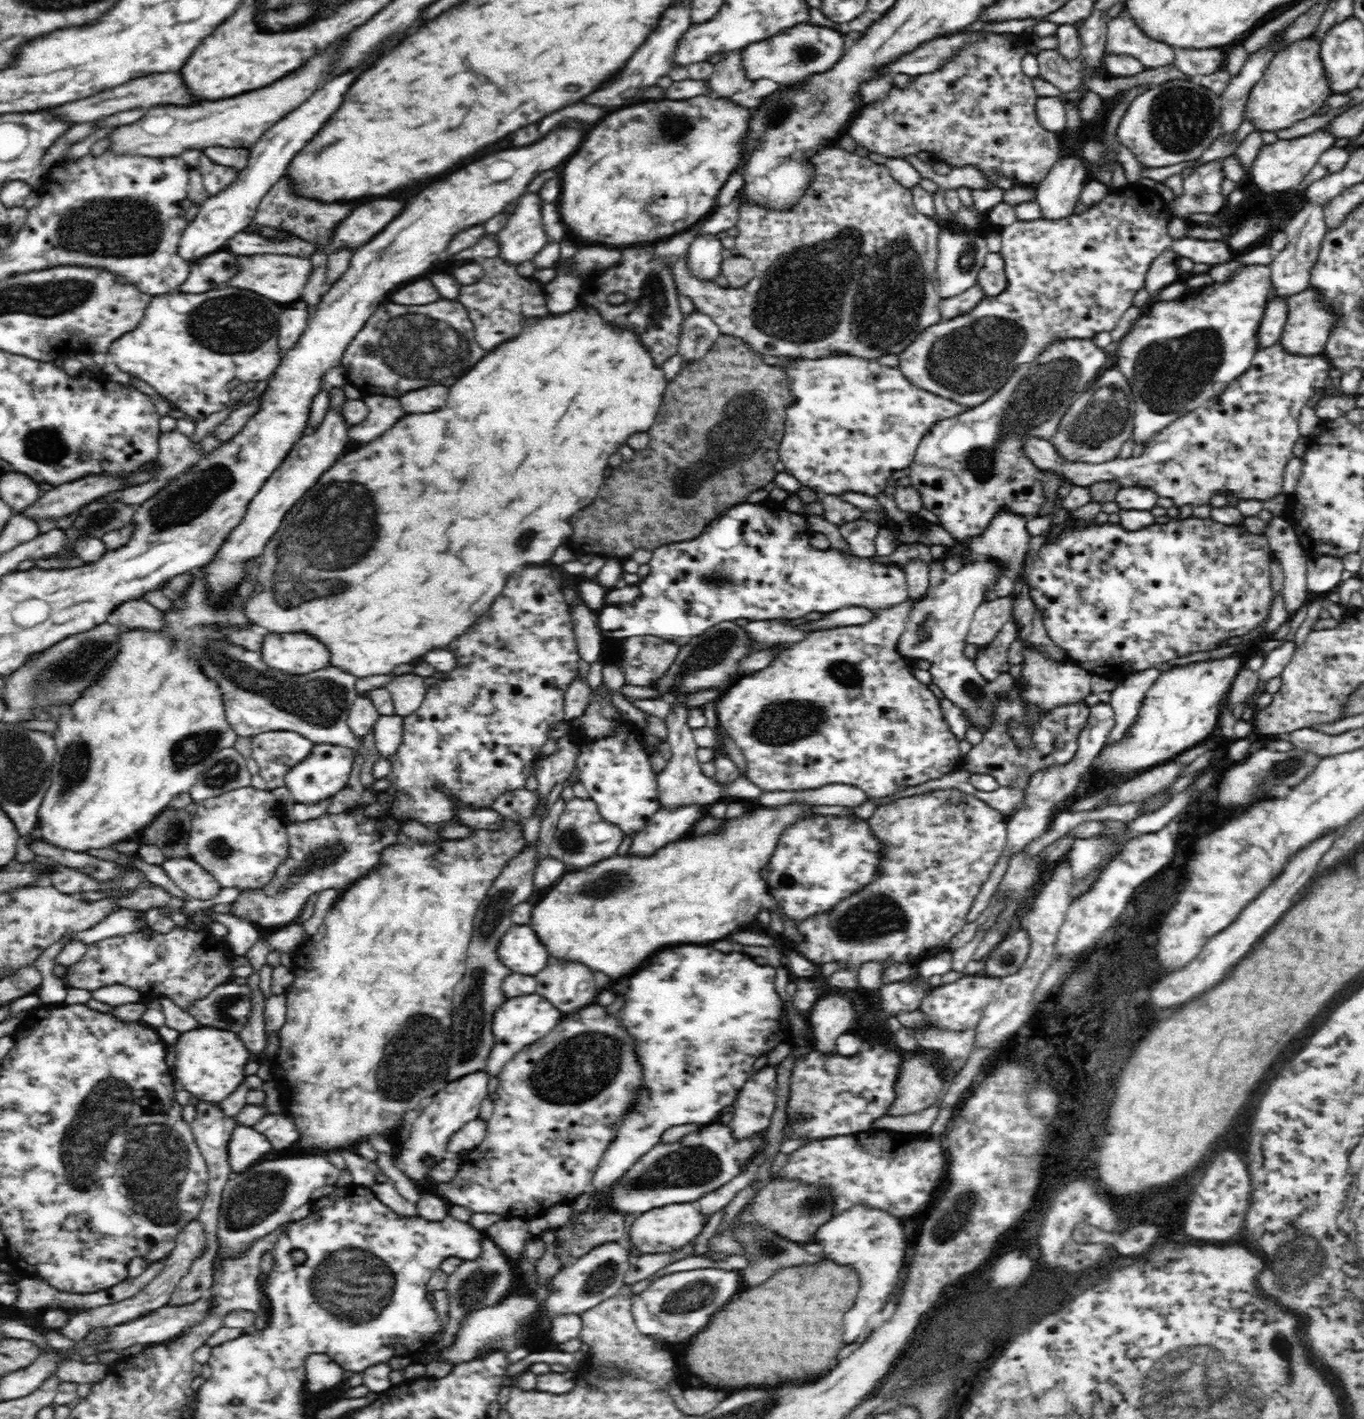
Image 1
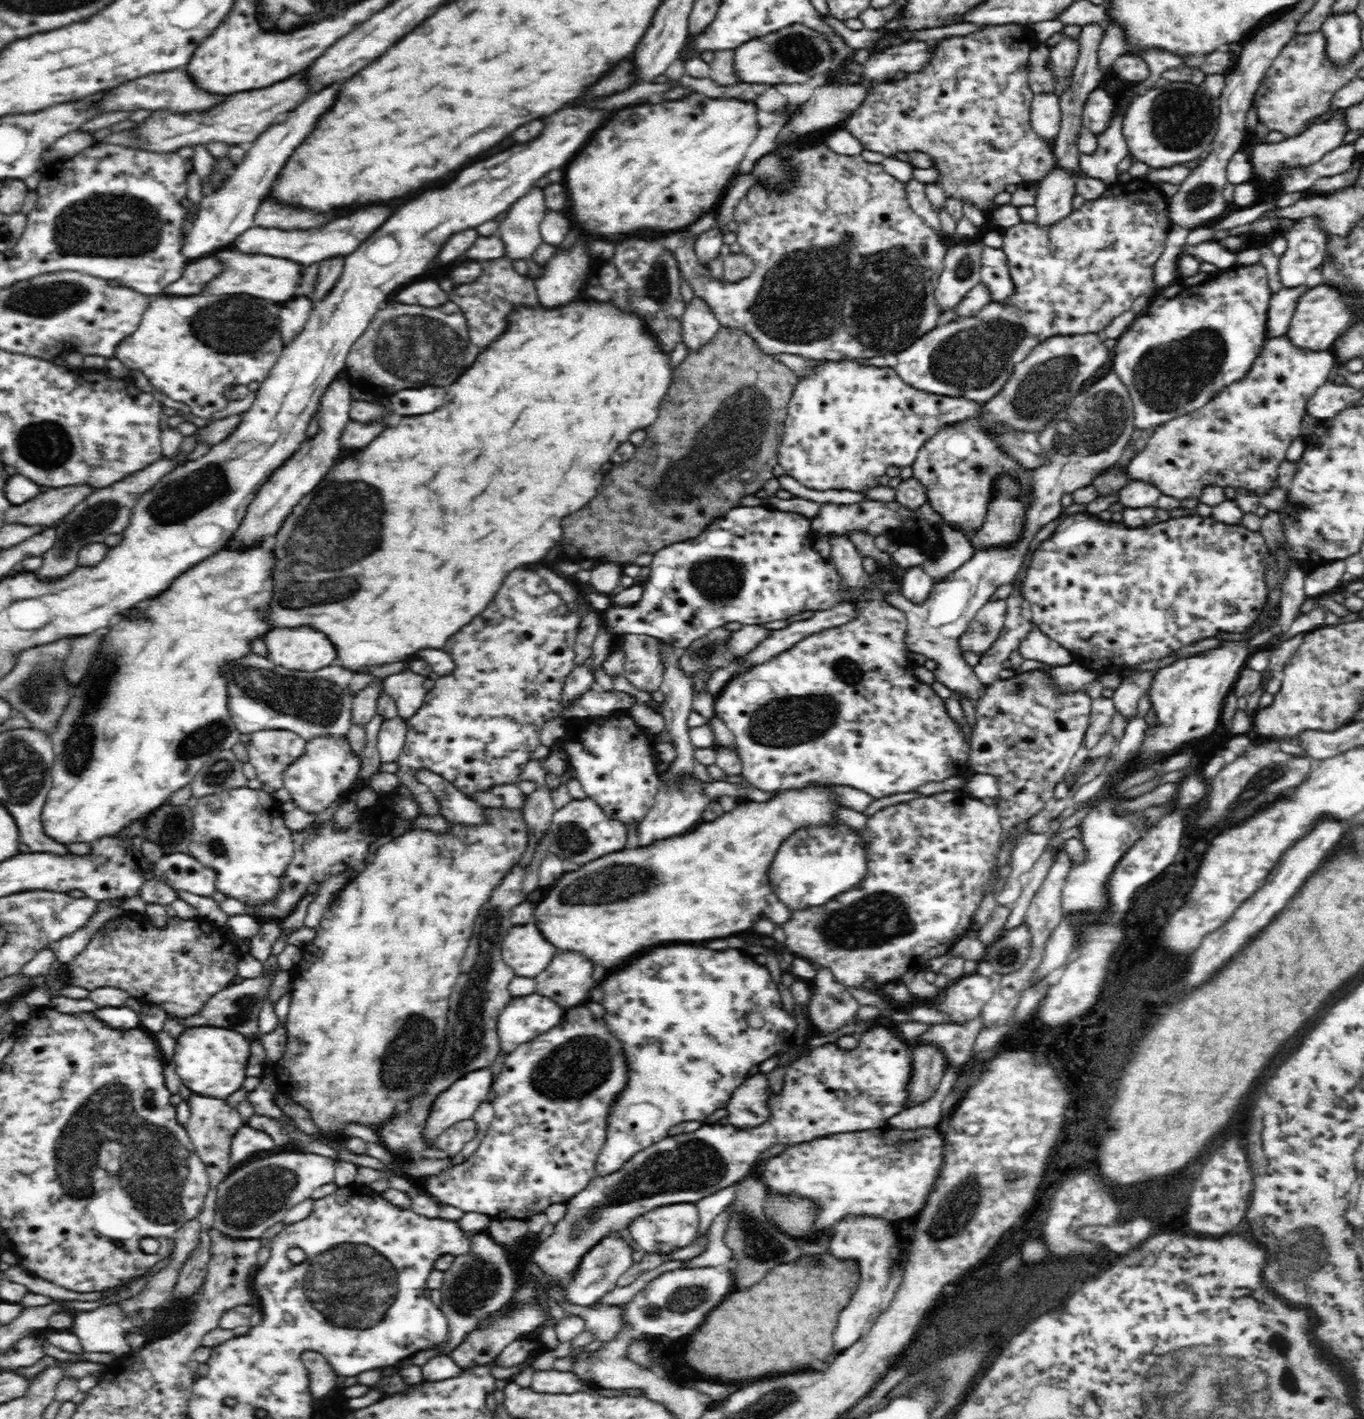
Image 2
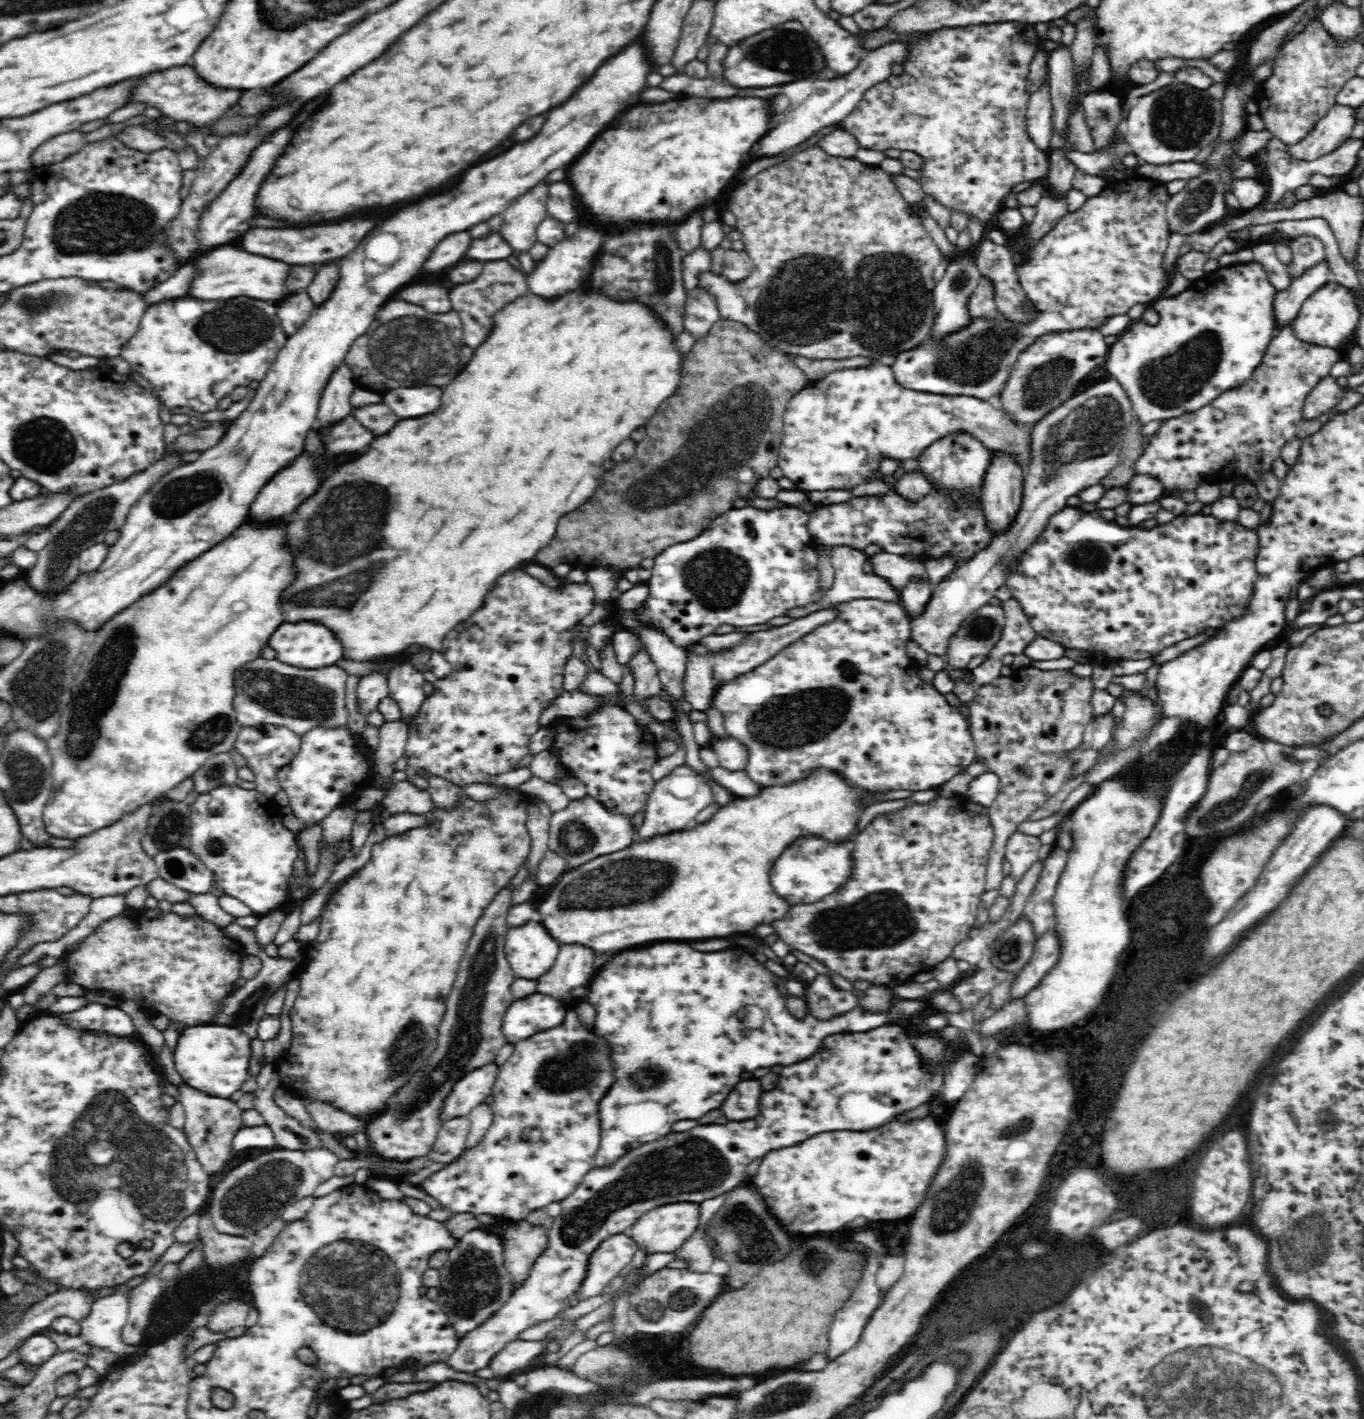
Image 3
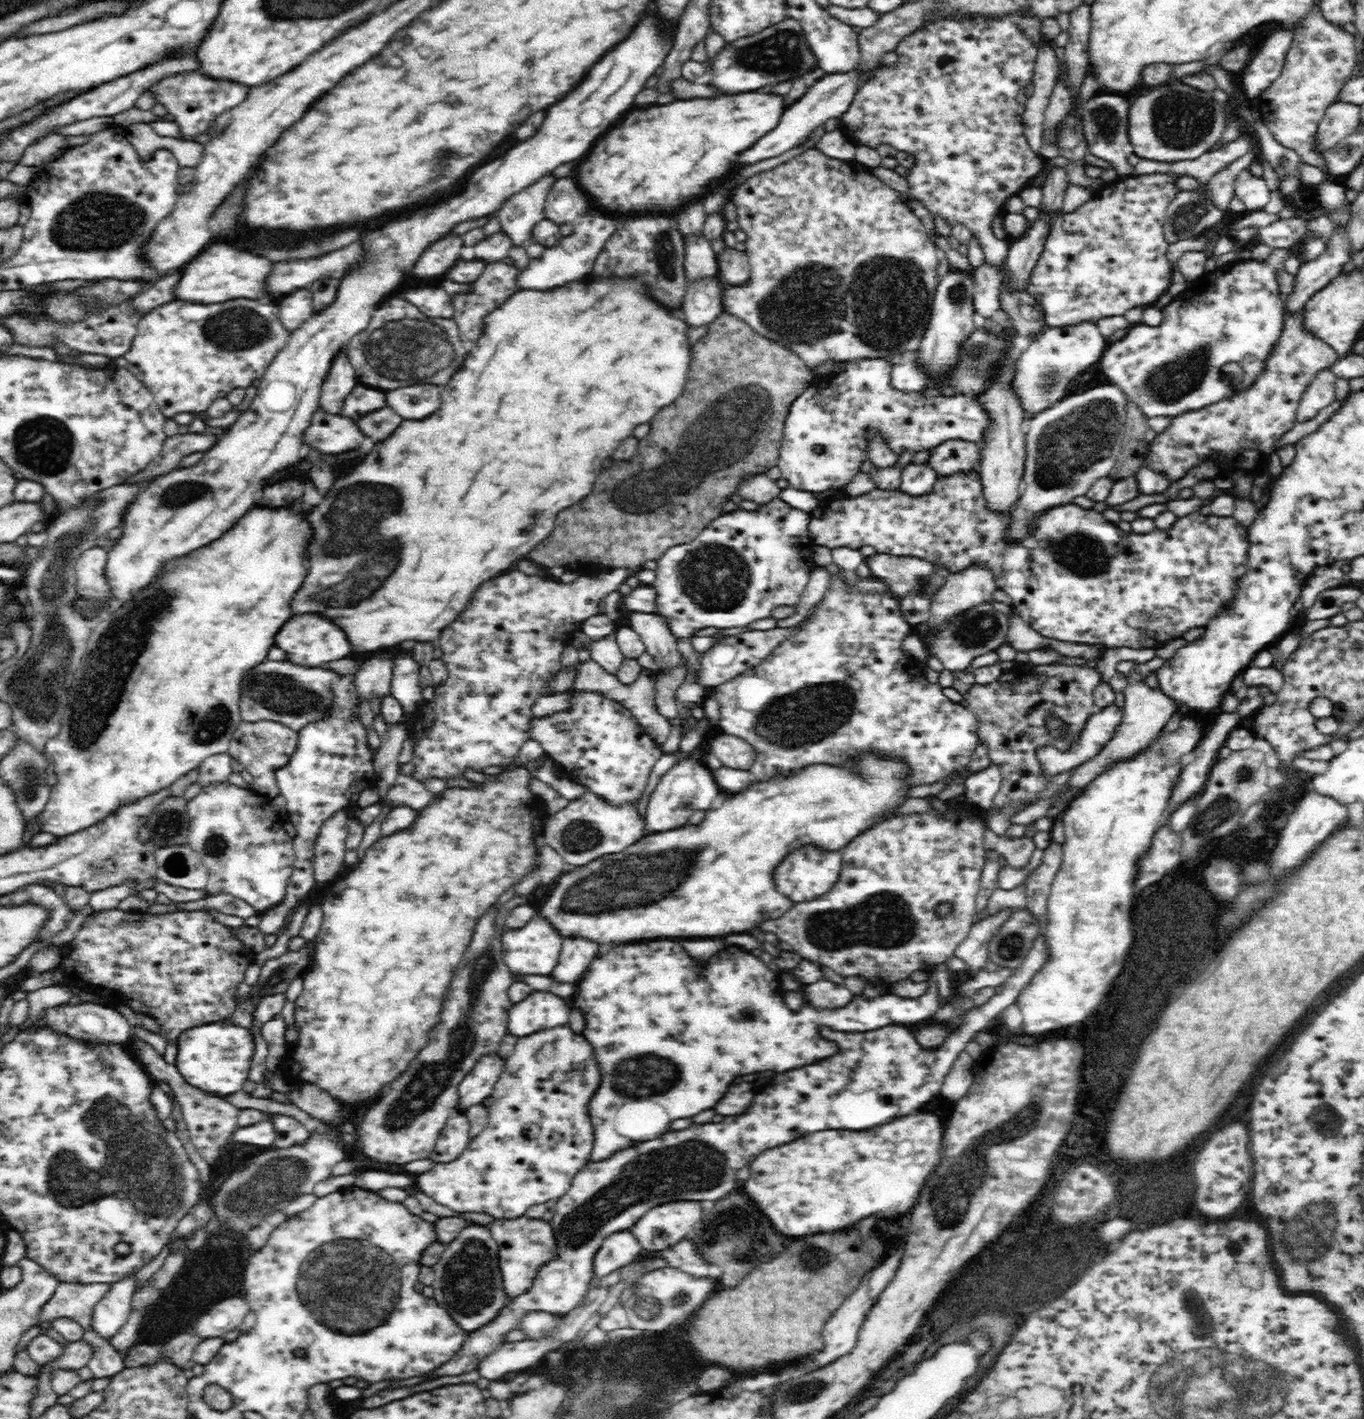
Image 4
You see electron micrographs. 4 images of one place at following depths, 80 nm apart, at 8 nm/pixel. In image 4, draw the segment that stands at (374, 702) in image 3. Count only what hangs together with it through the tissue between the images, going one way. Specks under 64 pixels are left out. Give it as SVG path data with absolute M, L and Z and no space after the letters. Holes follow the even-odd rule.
M390 652L370 654L360 664L360 670L354 676L354 682L361 700L387 697L390 695L393 675L394 656Z

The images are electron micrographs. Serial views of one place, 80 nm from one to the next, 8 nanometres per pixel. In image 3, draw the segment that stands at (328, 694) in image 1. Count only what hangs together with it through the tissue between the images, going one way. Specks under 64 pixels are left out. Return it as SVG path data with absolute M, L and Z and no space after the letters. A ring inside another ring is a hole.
M258 658L238 668L238 696L234 698L236 720L241 726L279 724L302 735L310 728L325 726L336 728L348 722L344 686L348 674L338 666L326 666L318 670L306 670L298 666L286 666L282 662ZM262 672L262 684L252 684L256 674Z

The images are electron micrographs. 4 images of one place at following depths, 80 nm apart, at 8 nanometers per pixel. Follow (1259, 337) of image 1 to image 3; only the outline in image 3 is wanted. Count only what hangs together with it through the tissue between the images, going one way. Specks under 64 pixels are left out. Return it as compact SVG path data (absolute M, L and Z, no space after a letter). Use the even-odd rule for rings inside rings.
M1324 258L1312 268L1306 268L1298 278L1292 279L1286 290L1277 291L1274 298L1274 313L1278 327L1286 327L1292 323L1310 295L1330 280L1332 280L1332 272Z

